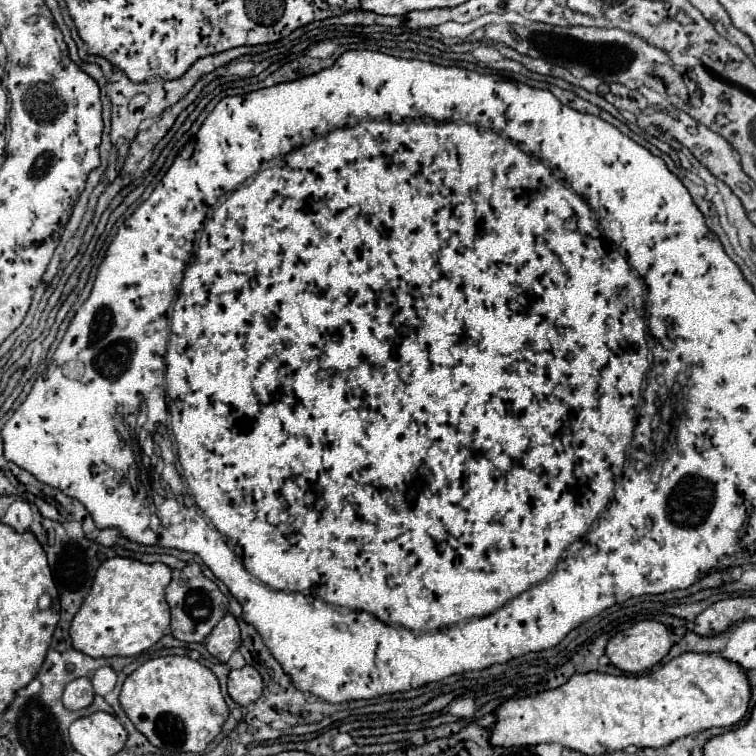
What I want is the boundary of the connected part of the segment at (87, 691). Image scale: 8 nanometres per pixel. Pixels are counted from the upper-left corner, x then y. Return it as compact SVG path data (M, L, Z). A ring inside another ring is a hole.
M78 677L78 679L70 681L62 695L64 707L72 709L72 711L88 707L92 703L92 699L94 699L94 689L92 689L88 677Z

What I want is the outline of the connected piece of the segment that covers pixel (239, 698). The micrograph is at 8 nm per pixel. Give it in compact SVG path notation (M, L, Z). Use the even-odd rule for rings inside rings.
M244 665L242 669L232 669L228 677L228 693L242 707L254 703L262 695L260 673L252 665Z

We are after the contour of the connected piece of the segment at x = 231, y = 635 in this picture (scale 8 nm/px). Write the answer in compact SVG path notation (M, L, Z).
M224 615L220 619L220 623L212 629L212 633L206 639L206 649L212 657L216 657L218 661L226 663L230 659L230 655L234 653L234 649L240 647L240 629L238 629L238 621L234 615Z

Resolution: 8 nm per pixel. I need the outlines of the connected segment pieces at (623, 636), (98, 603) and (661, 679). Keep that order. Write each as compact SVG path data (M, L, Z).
M640 621L626 631L616 633L606 655L624 673L640 673L654 667L672 647L672 633L658 621Z
M118 555L106 559L98 567L92 589L72 619L72 647L90 657L130 657L150 649L170 625L170 605L164 597L170 581L172 569L164 563L142 563Z
M682 653L660 669L642 675L608 675L600 671L572 675L564 685L532 697L508 699L496 709L496 723L490 727L490 745L526 747L538 743L560 743L584 755L606 755L628 745L664 747L680 737L710 727L732 727L748 711L750 685L742 667L710 653Z

